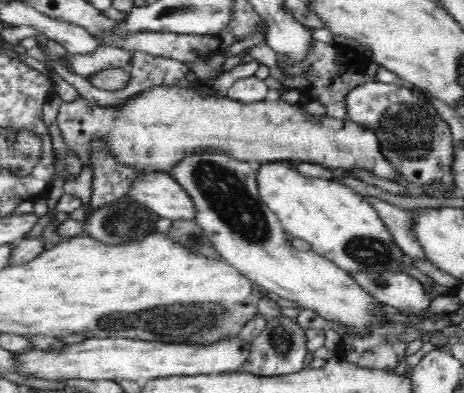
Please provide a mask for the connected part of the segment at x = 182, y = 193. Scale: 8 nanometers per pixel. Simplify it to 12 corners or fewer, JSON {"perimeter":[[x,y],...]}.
{"perimeter":[[166,172],[127,192],[163,218],[196,220],[189,191]]}

